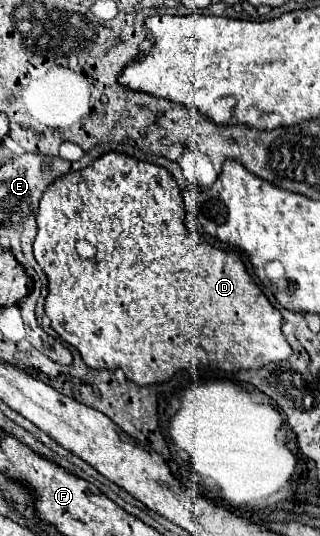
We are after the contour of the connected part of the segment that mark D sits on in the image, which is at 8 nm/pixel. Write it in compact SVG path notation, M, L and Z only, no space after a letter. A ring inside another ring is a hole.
M107 153L99 157L93 165L73 171L57 179L49 185L45 195L41 197L41 207L37 213L37 237L33 241L33 255L49 281L49 295L45 299L45 315L51 319L51 329L73 345L83 361L93 369L123 369L127 379L135 385L153 385L169 381L181 369L221 369L221 371L239 371L239 369L261 369L267 363L285 361L291 357L291 347L281 333L281 313L269 303L269 299L261 293L261 289L253 283L241 257L233 251L213 249L205 239L201 239L195 231L185 227L185 207L173 177L157 165L137 161L133 157L121 153ZM77 241L87 241L95 247L95 255L91 259L83 259L77 253Z

